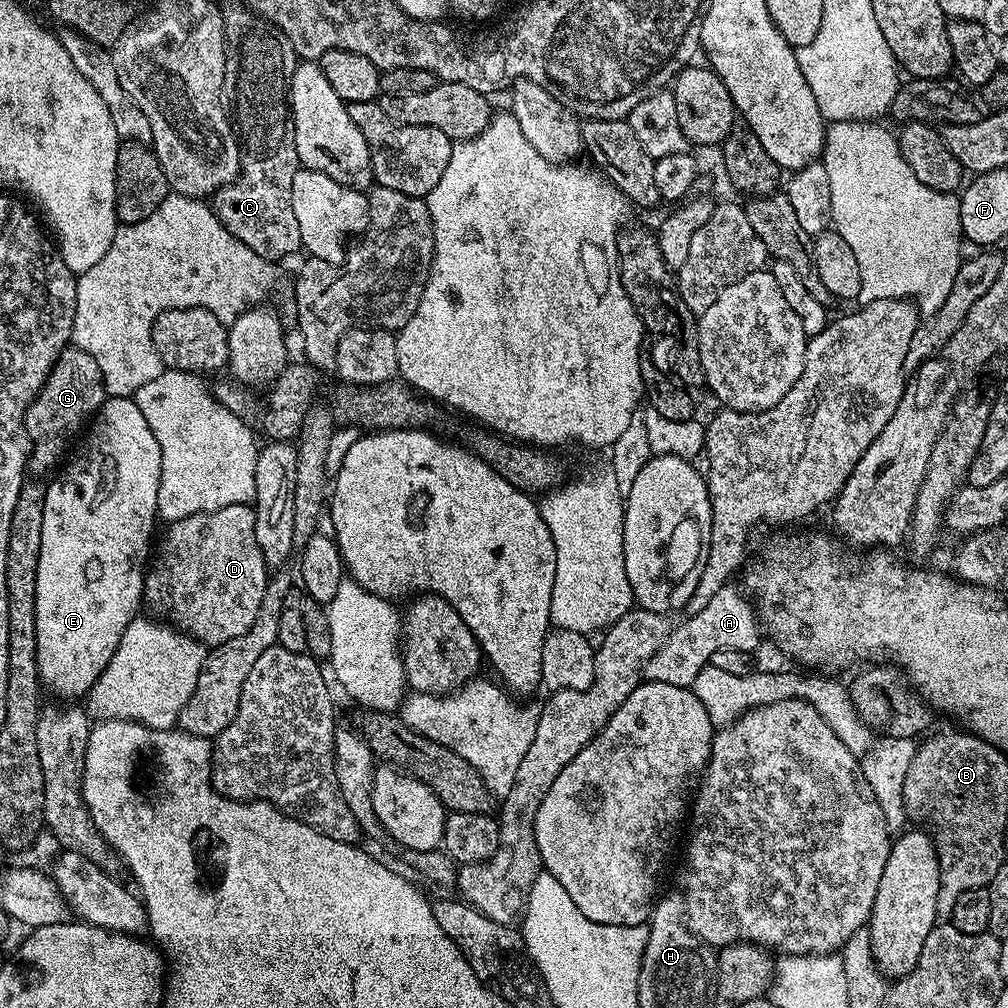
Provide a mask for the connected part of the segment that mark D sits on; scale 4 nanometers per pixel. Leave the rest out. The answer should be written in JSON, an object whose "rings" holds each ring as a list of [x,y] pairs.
{"rings":[[[235,504],[171,521],[160,549],[158,544],[144,573],[143,603],[156,612],[172,612],[171,619],[205,646],[244,636],[254,626],[254,618],[258,618],[262,594],[266,594],[270,579],[268,563],[262,558],[262,550],[258,550],[258,538],[254,538],[255,521],[252,504]]]}

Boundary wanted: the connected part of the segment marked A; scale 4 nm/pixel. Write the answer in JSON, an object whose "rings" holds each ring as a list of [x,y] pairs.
{"rings":[[[725,586],[706,602],[702,610],[691,613],[679,625],[673,627],[666,642],[650,658],[650,662],[642,673],[645,681],[666,682],[670,686],[691,688],[702,670],[711,661],[714,650],[737,648],[743,652],[755,653],[756,647],[762,640],[762,625],[756,615],[753,601],[747,595],[740,596],[740,592],[733,586]]]}

